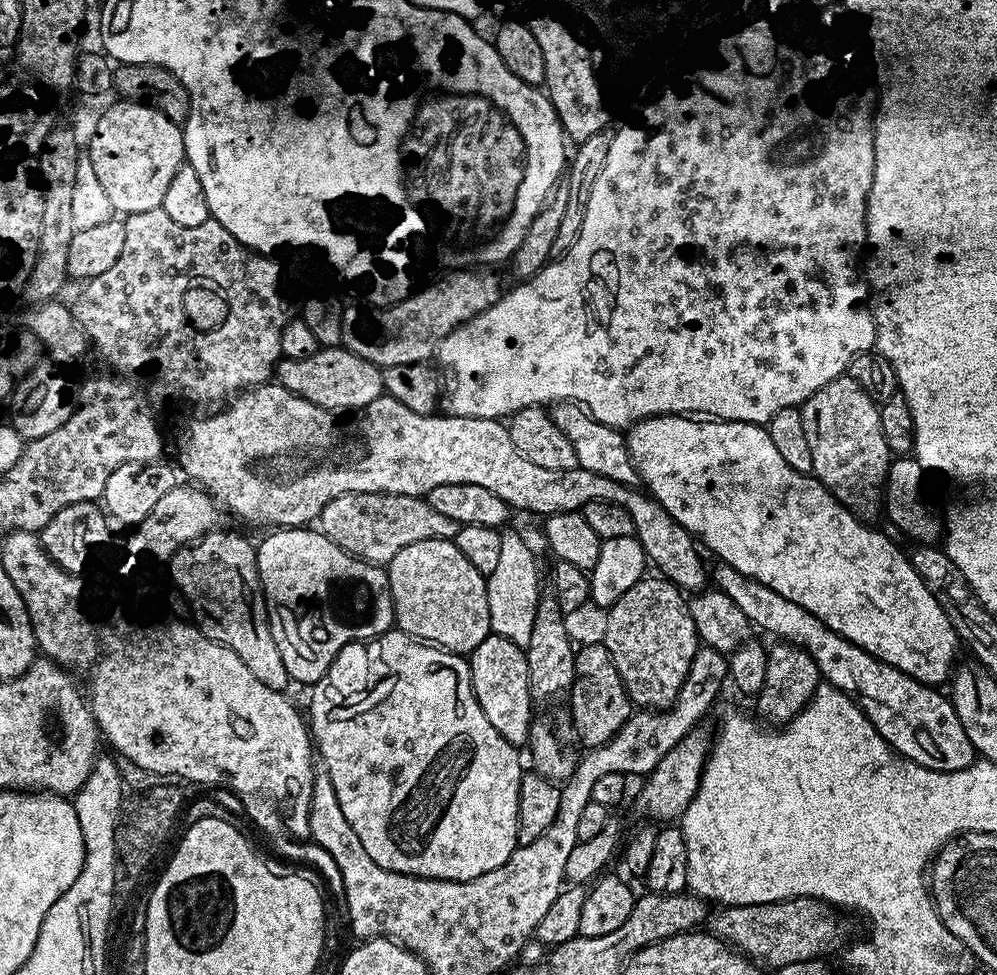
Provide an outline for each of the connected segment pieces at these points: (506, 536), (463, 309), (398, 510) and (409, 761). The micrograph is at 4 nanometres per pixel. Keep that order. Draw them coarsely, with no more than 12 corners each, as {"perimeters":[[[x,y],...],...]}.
{"perimeters":[[[501,531],[492,632],[527,649],[542,595],[532,548]],[[452,270],[367,316],[340,344],[381,369],[423,364],[502,295],[492,270]],[[351,492],[318,521],[334,546],[386,566],[460,525],[418,496]],[[389,630],[311,685],[315,751],[378,866],[518,847],[517,745],[463,655]]]}

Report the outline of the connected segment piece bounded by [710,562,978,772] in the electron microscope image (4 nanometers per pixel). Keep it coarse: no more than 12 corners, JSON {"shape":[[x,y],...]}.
{"shape":[[720,562],[749,625],[806,650],[895,752],[935,772],[978,757],[943,691]]}

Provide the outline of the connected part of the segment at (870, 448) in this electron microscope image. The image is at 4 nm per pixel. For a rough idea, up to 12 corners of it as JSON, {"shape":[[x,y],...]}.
{"shape":[[846,374],[800,408],[811,475],[881,515],[894,453]]}

